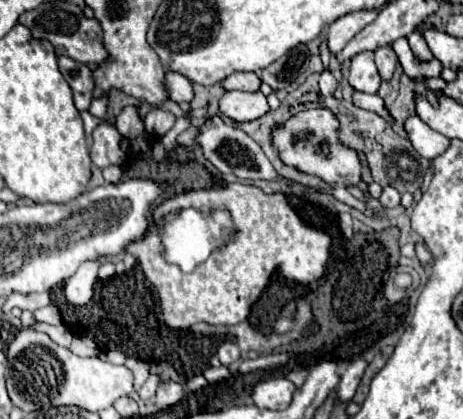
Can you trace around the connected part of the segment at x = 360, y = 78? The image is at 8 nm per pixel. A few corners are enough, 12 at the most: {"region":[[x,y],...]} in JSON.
{"region":[[374,53],[352,59],[348,81],[356,91],[378,93],[382,79]]}

